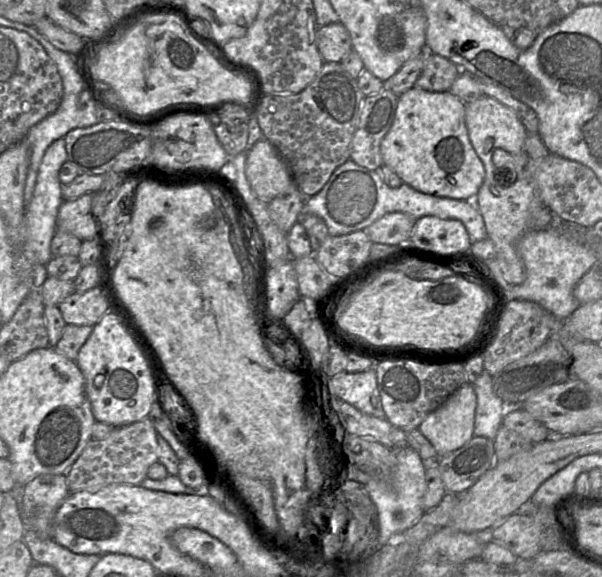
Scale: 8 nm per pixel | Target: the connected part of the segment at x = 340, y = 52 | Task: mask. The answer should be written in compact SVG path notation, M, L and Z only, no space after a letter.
M339 21L319 27L317 47L325 63L340 63L351 51L352 40L347 29Z

